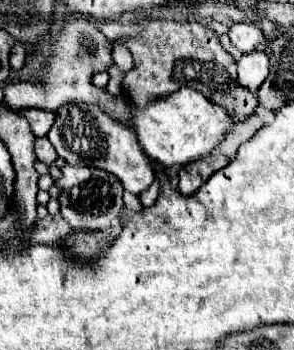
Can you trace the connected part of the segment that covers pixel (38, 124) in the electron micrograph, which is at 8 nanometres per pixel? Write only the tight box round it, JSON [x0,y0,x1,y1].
[19,108,55,136]

